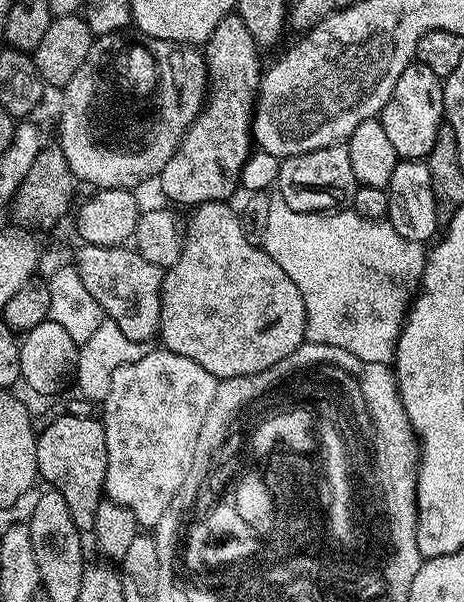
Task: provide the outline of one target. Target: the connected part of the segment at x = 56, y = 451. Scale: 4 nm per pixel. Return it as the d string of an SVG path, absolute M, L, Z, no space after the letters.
M61 415L54 423L49 423L45 428L40 428L37 436L37 474L42 480L49 482L48 486L59 492L63 497L63 501L67 501L67 509L71 509L71 521L75 521L77 530L82 533L92 532L95 525L95 513L99 509L99 505L103 501L105 495L105 478L107 477L107 437L105 436L105 426L101 424L100 418L93 417L88 419L85 415Z

